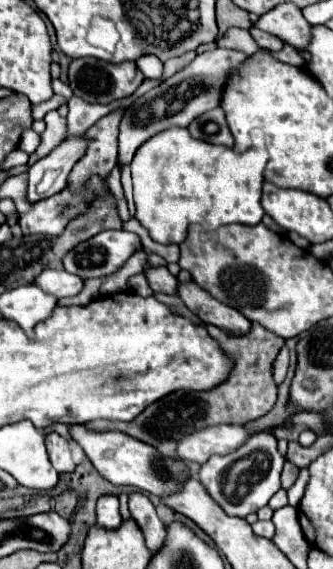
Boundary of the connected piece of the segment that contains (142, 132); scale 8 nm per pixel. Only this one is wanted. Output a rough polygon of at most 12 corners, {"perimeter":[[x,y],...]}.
{"perimeter":[[211,49],[127,107],[119,167],[149,137],[219,107],[245,53]]}

